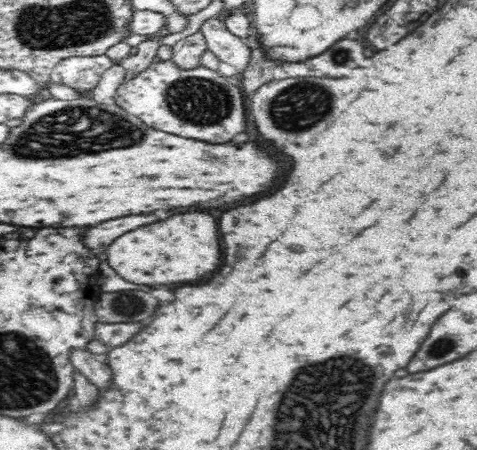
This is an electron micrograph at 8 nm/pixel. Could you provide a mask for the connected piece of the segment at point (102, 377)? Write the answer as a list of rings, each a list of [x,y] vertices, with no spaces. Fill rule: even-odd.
[[[74,349],[70,353],[70,360],[75,370],[86,375],[98,388],[106,388],[110,384],[112,372],[108,368],[107,355],[94,354],[88,349]]]

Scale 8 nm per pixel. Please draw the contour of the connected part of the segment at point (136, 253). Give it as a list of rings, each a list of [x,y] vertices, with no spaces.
[[[182,212],[166,220],[136,228],[116,238],[108,248],[110,266],[134,284],[182,284],[212,274],[220,266],[218,222],[208,212]]]

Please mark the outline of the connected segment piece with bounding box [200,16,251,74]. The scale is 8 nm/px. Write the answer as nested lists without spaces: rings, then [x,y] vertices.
[[[211,17],[201,25],[201,33],[211,50],[221,62],[235,66],[238,73],[245,69],[251,57],[247,42],[230,32],[223,18]]]

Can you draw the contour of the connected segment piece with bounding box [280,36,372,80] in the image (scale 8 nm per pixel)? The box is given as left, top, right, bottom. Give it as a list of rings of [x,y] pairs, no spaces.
[[[356,39],[339,40],[332,44],[330,48],[314,58],[304,60],[304,62],[282,62],[282,70],[288,73],[288,78],[328,78],[328,80],[338,80],[342,76],[354,76],[366,60],[372,57],[365,57],[364,46]]]

